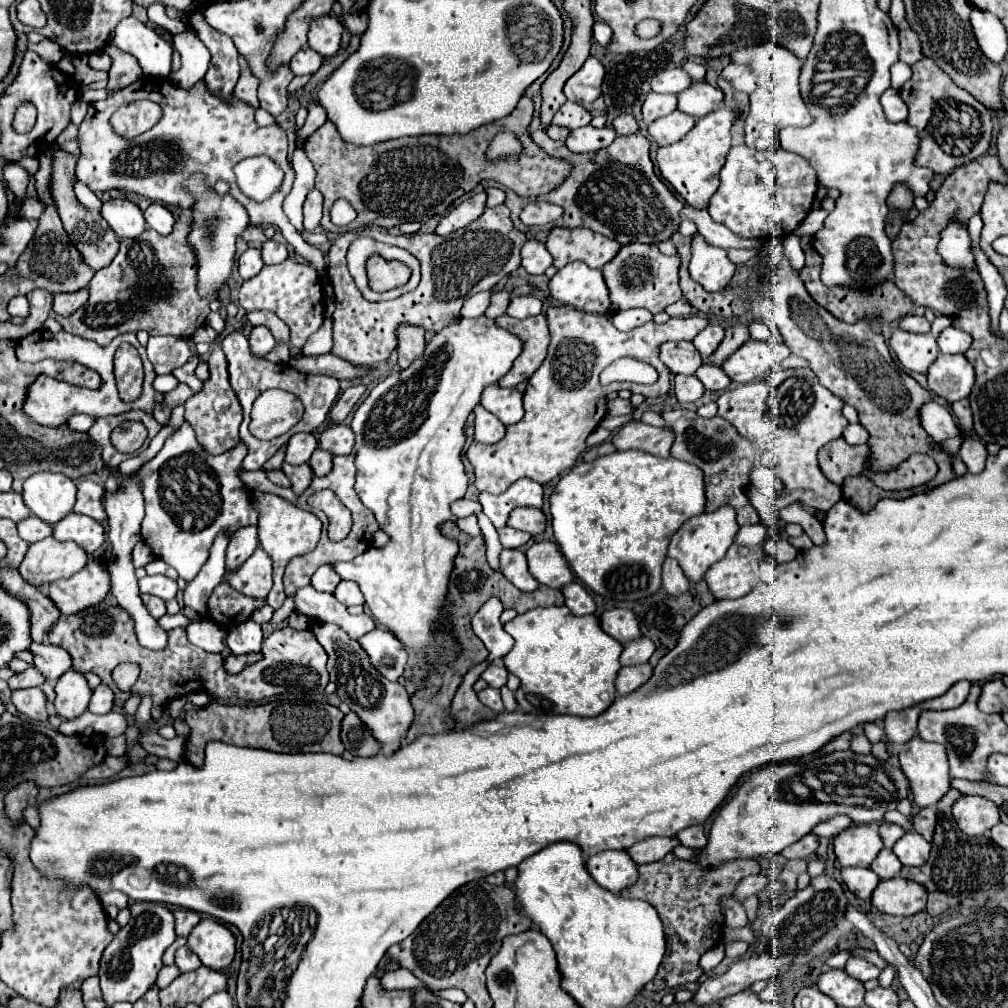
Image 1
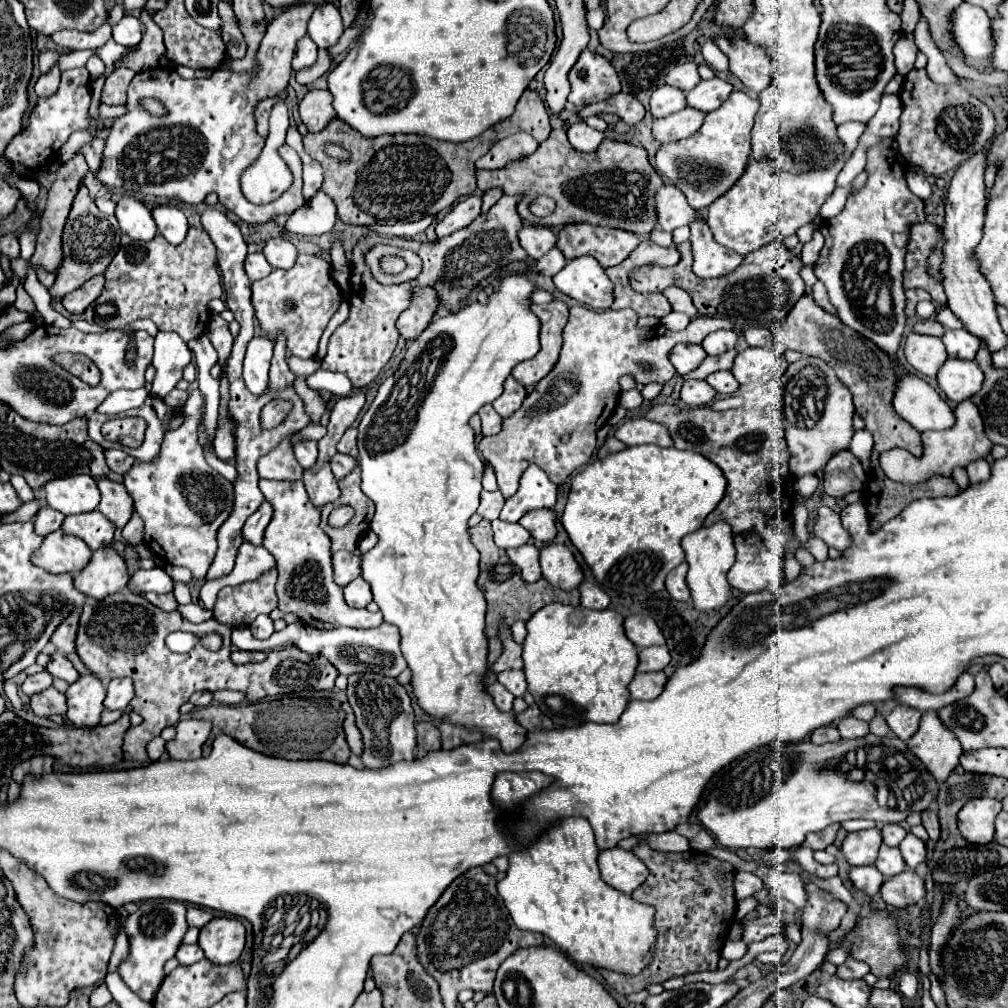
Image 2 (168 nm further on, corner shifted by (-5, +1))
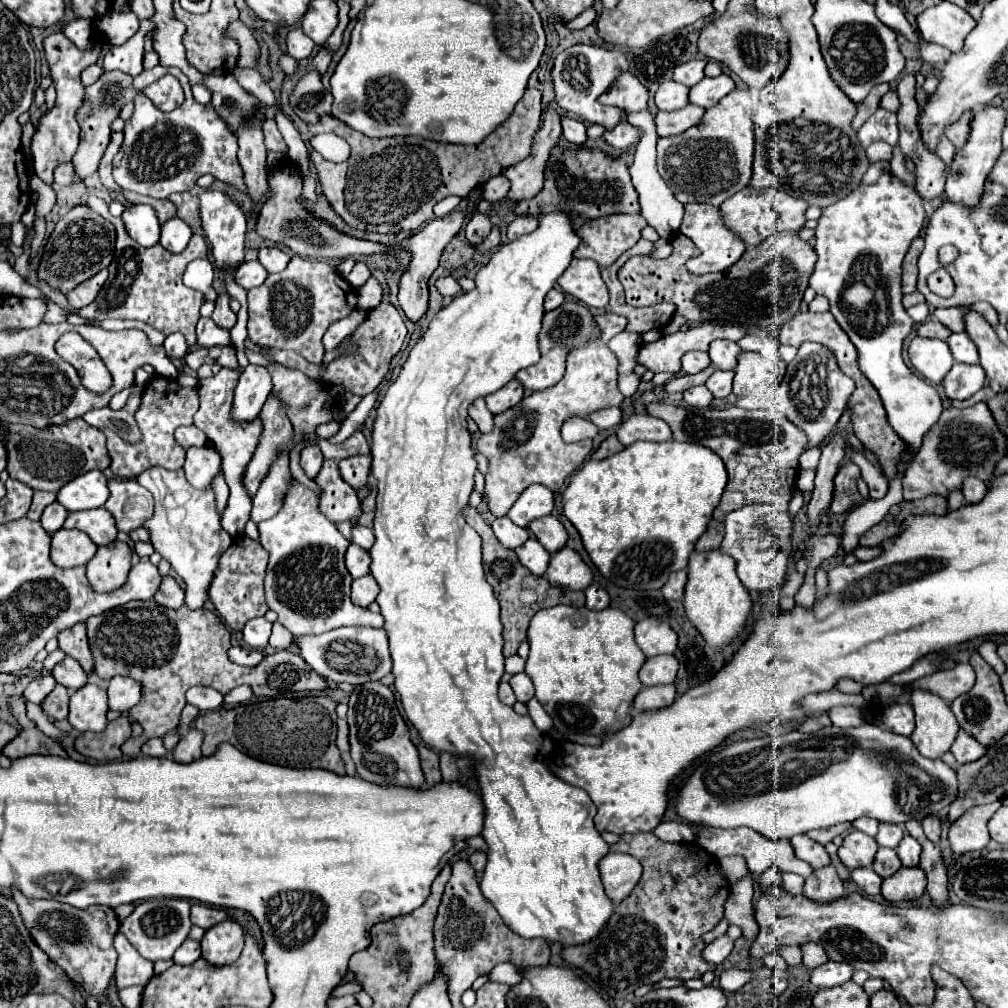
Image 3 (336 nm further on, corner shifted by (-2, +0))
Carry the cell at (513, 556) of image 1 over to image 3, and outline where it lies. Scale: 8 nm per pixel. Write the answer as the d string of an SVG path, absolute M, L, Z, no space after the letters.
M530 537L524 545L520 545L518 549L514 549L520 563L524 567L528 567L534 575L544 575L548 569L548 561L550 561L550 553L538 545L538 541L534 537Z

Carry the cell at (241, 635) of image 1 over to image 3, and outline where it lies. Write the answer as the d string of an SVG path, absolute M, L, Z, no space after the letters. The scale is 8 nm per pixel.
M256 617L256 619L250 619L244 629L242 629L242 637L244 641L254 647L254 649L264 649L268 647L268 639L270 639L270 629L272 629L272 623L266 621L264 617Z

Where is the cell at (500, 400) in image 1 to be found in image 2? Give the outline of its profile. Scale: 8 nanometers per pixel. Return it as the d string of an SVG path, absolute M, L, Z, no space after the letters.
M509 376L509 380L505 380L505 390L503 390L503 394L493 402L493 408L499 412L499 416L509 418L513 412L517 412L517 410L521 408L525 396L527 396L527 390Z

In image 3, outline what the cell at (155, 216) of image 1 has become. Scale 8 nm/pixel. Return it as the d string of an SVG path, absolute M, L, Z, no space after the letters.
M174 217L174 219L170 219L170 221L166 221L166 223L162 225L160 243L162 243L170 253L180 253L180 251L184 251L184 249L188 247L190 237L192 237L190 227L188 227L182 219Z

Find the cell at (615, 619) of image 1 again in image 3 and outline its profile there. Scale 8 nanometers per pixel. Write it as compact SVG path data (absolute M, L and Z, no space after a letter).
M648 617L636 623L636 643L646 657L672 655L678 647L678 635L674 629L658 617Z

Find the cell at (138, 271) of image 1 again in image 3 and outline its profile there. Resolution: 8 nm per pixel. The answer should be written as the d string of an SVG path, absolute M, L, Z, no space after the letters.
M110 217L108 221L116 227L116 251L114 251L114 261L110 263L110 277L108 277L106 285L102 287L100 295L96 297L96 301L78 313L84 317L90 317L90 319L98 319L98 321L102 321L102 319L138 319L138 321L144 321L144 323L152 325L154 329L162 331L164 335L170 335L176 331L186 335L186 331L188 331L186 341L190 347L194 347L196 345L196 323L200 319L200 305L204 301L204 295L196 289L186 287L182 283L182 273L192 259L206 257L206 253L208 253L206 239L202 235L194 235L188 243L188 249L174 255L174 253L166 251L160 243L154 247L148 247L148 249L140 247L126 233L122 219Z

